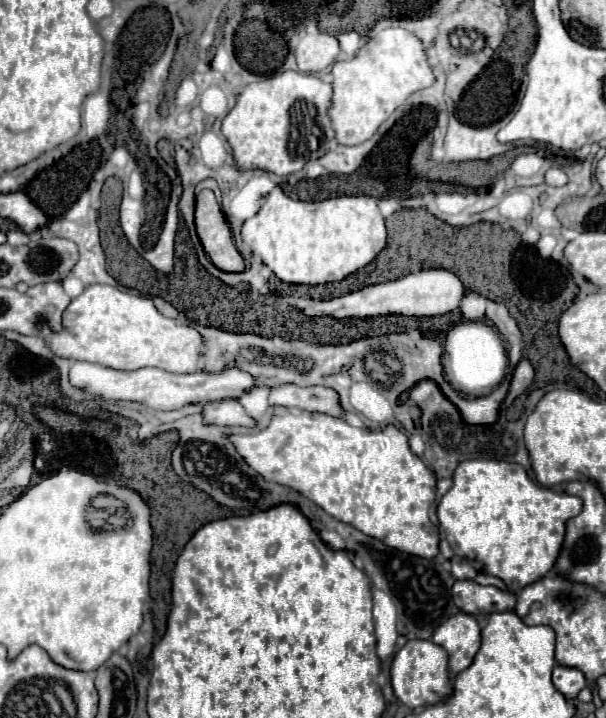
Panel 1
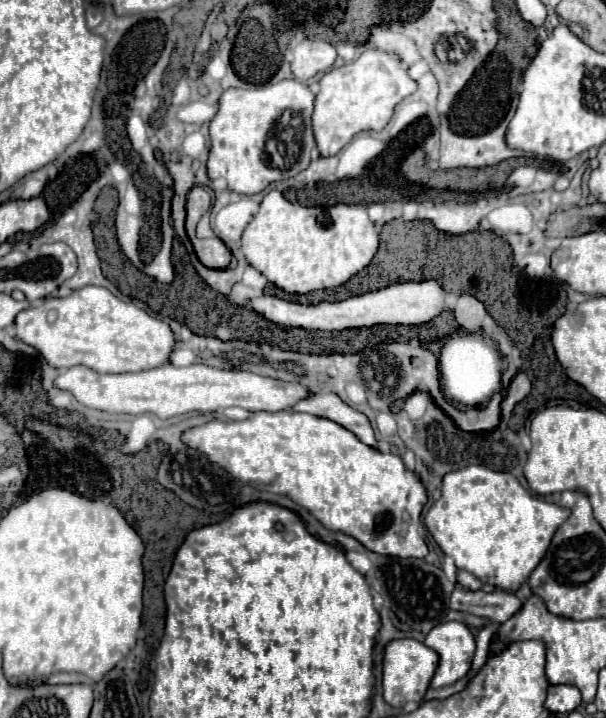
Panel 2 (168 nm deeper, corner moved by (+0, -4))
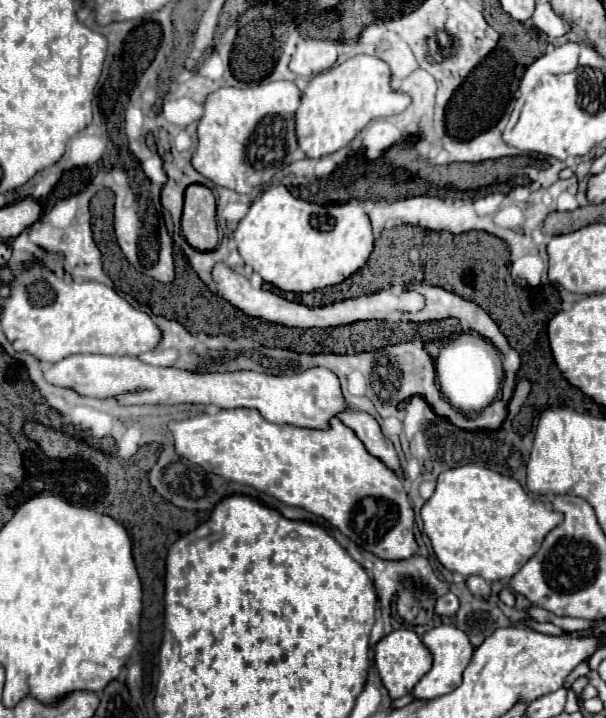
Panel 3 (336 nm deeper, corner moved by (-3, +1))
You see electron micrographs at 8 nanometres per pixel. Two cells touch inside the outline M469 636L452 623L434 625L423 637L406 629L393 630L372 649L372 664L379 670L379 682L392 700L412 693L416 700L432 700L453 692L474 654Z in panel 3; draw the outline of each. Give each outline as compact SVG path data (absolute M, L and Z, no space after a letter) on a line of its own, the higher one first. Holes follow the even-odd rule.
M453 622L434 625L431 630L425 632L422 642L433 654L433 666L415 685L412 694L416 700L432 700L432 698L453 692L454 688L461 685L463 672L471 662L475 647L471 644L469 636L463 630L457 628Z
M406 629L393 630L393 632L383 636L379 643L372 649L372 664L375 670L379 670L379 682L388 691L392 700L412 693L419 680L431 670L433 666L433 654L422 642L422 637L415 632Z

